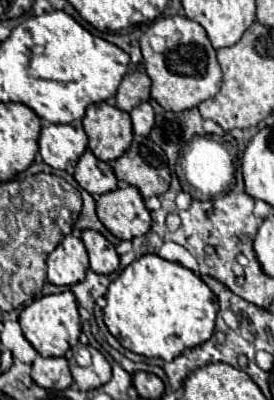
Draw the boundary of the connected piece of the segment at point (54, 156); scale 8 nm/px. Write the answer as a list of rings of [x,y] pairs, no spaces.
[[[47,124],[39,136],[39,152],[51,168],[73,174],[79,156],[87,150],[87,134],[81,124]]]

